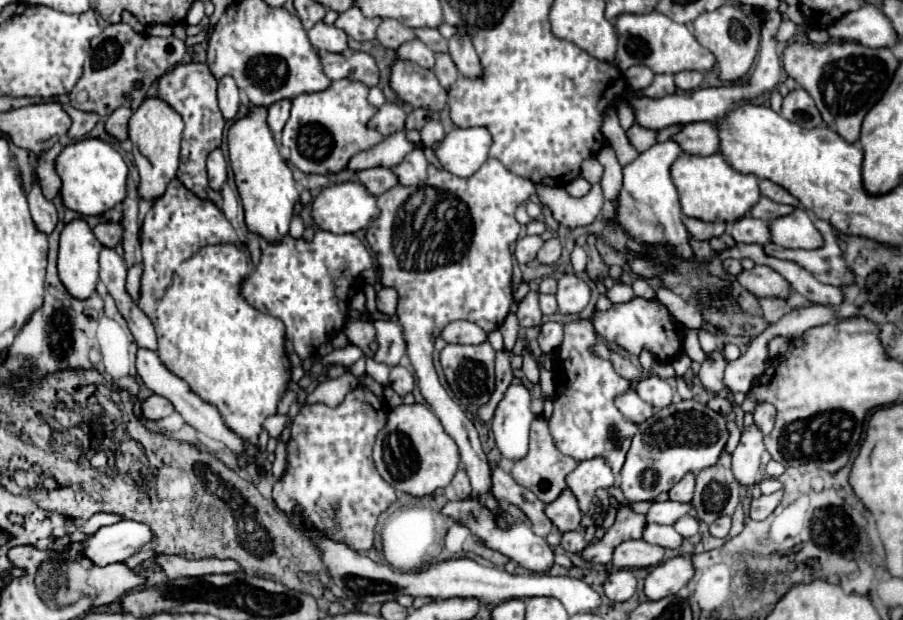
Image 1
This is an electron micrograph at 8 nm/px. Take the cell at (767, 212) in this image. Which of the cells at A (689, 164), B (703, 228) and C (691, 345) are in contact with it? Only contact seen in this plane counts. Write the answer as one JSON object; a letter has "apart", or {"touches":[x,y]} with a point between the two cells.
{"A":{"touches":[754,204]},"B":"apart","C":"apart"}

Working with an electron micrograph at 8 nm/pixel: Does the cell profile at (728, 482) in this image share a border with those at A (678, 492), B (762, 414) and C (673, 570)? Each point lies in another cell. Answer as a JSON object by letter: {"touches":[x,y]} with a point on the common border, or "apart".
{"A":{"touches":[694,487]},"B":"apart","C":"apart"}

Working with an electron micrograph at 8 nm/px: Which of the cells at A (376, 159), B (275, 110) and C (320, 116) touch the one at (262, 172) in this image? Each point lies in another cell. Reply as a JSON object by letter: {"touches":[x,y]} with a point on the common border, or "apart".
{"A":"apart","B":{"touches":[267,122]},"C":{"touches":[290,165]}}

